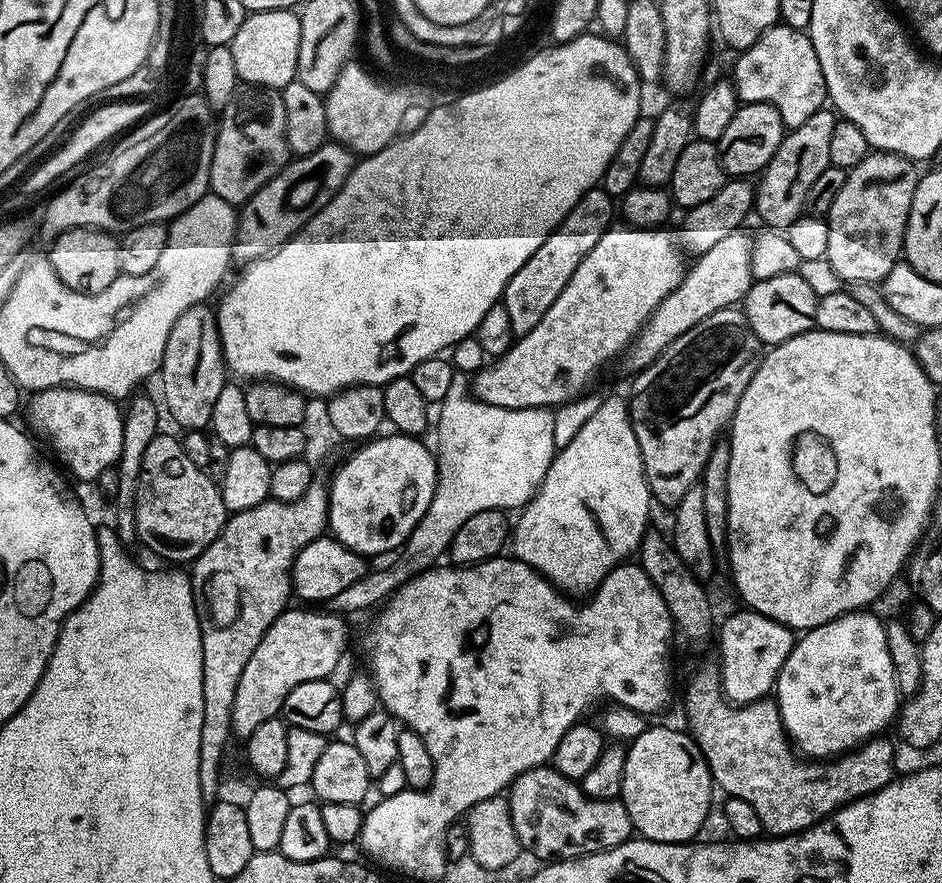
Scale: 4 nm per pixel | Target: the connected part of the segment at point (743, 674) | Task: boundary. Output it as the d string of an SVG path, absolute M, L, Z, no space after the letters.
M743 611L730 613L724 625L718 628L720 686L724 690L725 700L737 706L763 700L775 689L778 674L786 658L790 658L790 650L798 642L797 633L782 622L761 612Z

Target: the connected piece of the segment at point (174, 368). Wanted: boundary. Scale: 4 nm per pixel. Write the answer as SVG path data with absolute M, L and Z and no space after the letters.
M207 303L190 306L182 318L174 322L170 338L164 343L164 360L158 369L158 381L164 387L164 404L173 422L183 430L204 430L211 425L214 402L226 383L224 351L220 345L220 332L216 329L216 314L208 307Z

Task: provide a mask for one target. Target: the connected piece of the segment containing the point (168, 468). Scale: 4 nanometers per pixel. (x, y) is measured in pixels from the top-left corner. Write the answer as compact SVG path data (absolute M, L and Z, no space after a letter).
M157 434L150 446L146 446L146 454L142 454L142 470L138 474L136 534L139 543L164 560L191 562L218 538L229 515L218 484L209 478L205 469L190 462L183 443L172 436Z

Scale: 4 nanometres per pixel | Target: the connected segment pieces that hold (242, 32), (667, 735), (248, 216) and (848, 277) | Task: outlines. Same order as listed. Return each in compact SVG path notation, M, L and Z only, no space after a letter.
M283 8L249 14L242 22L238 34L234 34L230 45L234 54L234 67L241 81L248 86L283 90L290 81L296 79L301 42L302 26L295 11Z
M649 726L626 748L628 757L619 799L624 801L633 829L643 839L686 844L697 839L712 808L714 781L700 746L687 731Z
M325 142L309 156L289 159L288 165L239 209L236 241L232 244L233 261L240 266L263 261L291 236L299 236L307 229L312 217L321 215L337 199L338 190L342 190L353 167L353 152L335 142Z
M872 150L858 166L847 169L846 182L842 182L842 190L826 214L830 230L826 258L842 281L879 285L886 274L901 263L904 231L914 202L914 190L922 175L921 169L916 168L919 167L905 156Z

